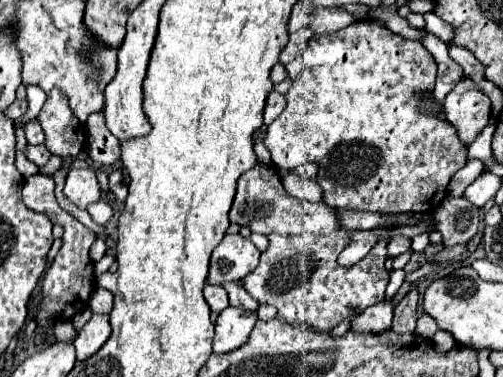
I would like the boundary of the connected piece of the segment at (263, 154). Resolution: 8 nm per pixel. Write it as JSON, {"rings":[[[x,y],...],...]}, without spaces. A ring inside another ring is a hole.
{"rings":[[[266,126],[261,127],[261,131],[259,131],[256,135],[256,141],[254,142],[254,151],[259,161],[265,164],[272,164],[271,155],[268,149],[264,146],[263,140],[266,133]]]}

